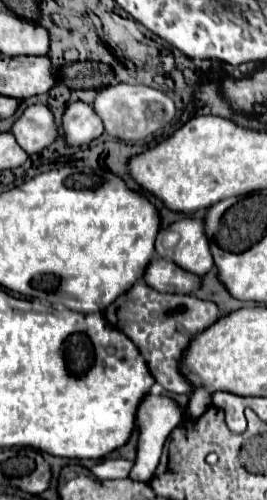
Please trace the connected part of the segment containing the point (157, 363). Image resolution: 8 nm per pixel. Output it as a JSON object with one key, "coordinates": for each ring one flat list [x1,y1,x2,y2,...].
{"coordinates":[[138,281,126,295,122,295,110,311,106,311,106,319,114,325,114,309,116,309,116,327,126,333,146,357,148,367,166,391,190,395,194,393,194,385,180,373,180,359,186,355,196,333,202,333,210,325,214,325,220,317,224,317,214,301,202,301,194,295,178,295,178,293,160,293,150,289,144,281]]}

